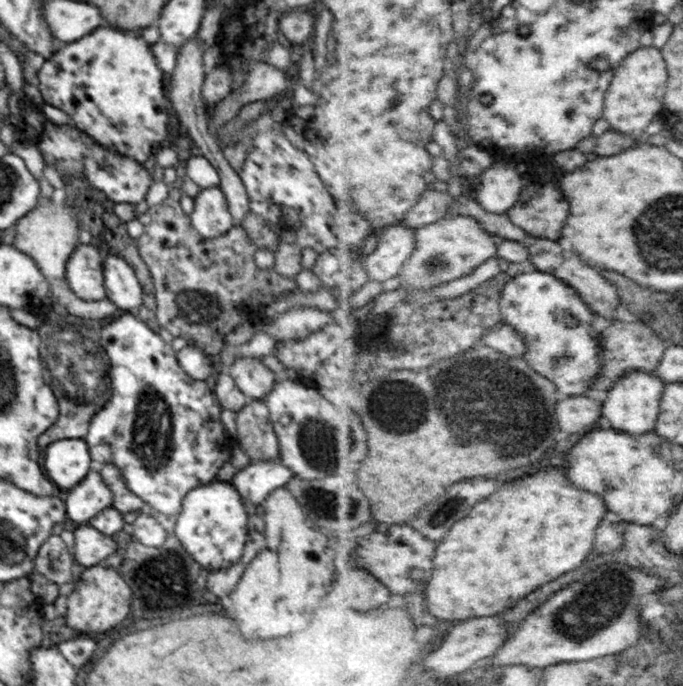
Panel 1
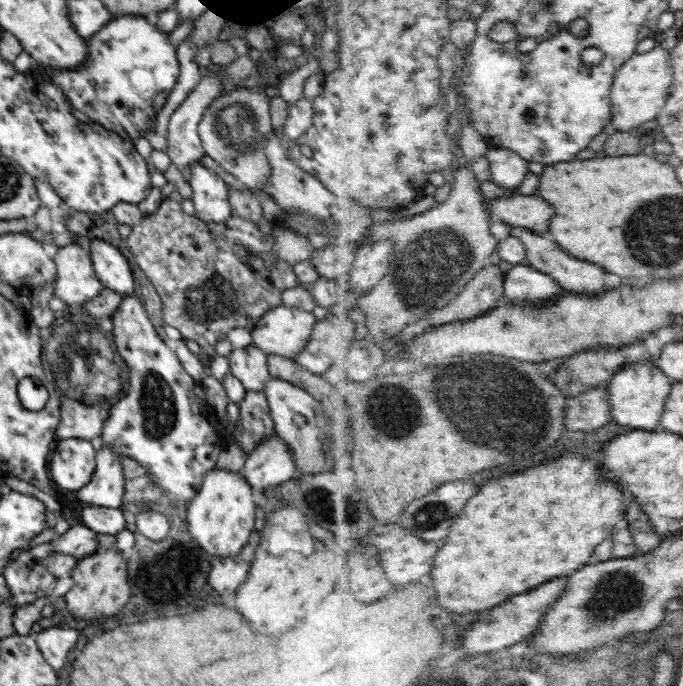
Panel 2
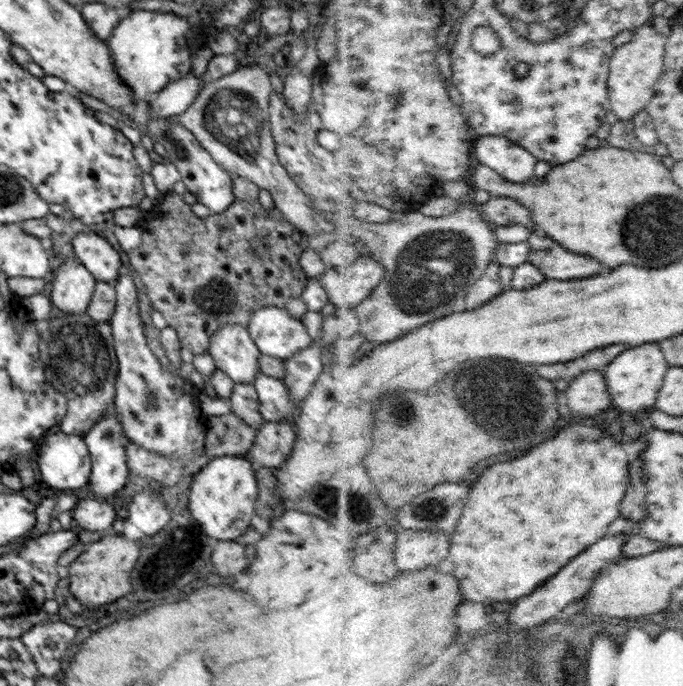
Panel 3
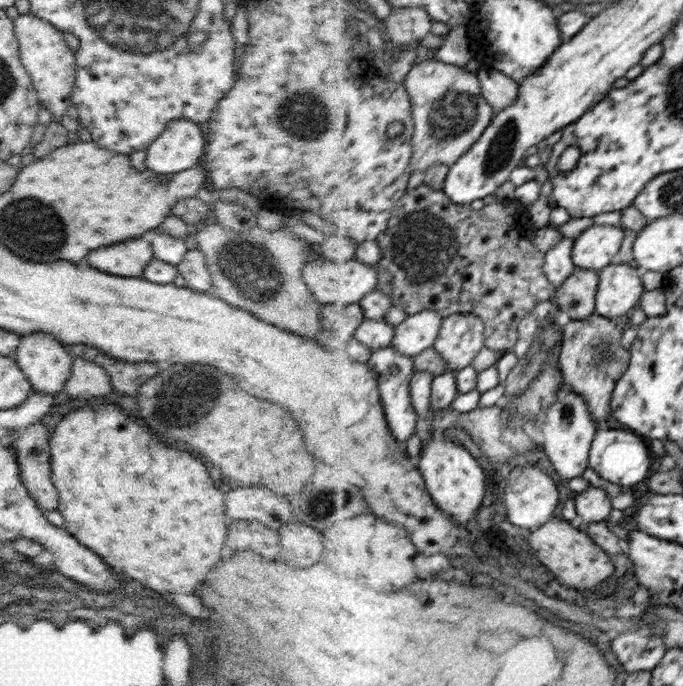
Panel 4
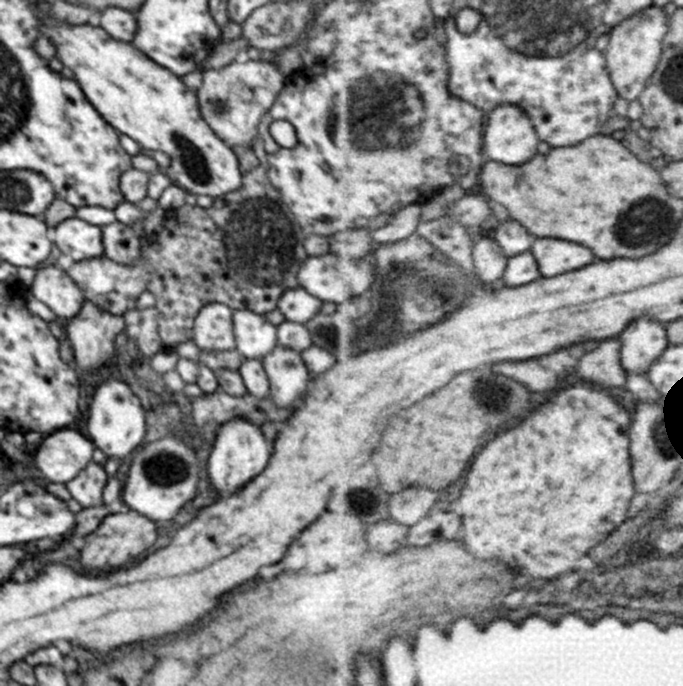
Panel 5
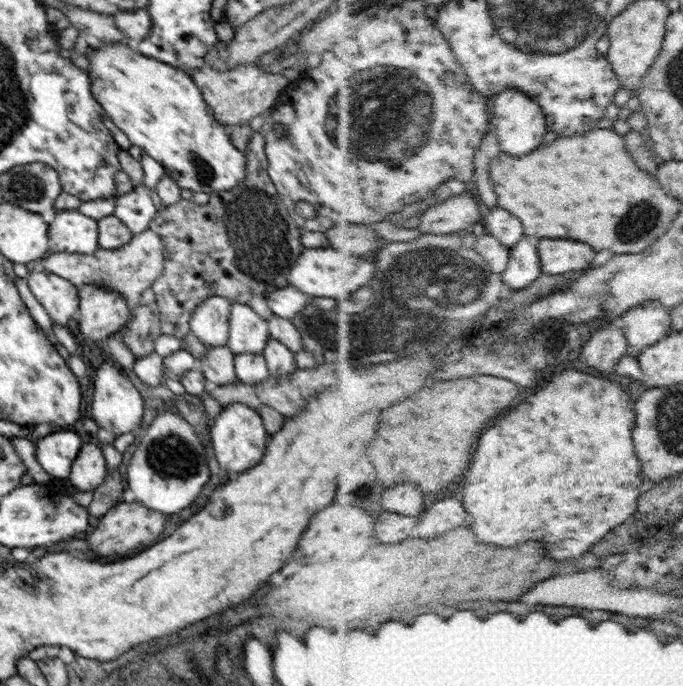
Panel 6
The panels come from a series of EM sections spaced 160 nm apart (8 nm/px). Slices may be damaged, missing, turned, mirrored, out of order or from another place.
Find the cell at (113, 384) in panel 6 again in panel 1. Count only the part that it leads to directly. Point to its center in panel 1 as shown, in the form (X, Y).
(91, 496)

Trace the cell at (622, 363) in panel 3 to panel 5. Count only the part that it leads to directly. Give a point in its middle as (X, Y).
(645, 343)

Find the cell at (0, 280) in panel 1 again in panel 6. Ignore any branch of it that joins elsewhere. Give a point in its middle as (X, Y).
(22, 236)

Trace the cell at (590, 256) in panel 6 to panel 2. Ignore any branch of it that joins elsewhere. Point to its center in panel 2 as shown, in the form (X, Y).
(582, 277)

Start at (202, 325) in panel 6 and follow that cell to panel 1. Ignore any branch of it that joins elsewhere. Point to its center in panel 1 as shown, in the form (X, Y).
(256, 381)

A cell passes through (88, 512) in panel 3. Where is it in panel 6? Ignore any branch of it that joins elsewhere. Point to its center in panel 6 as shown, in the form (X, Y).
(90, 470)

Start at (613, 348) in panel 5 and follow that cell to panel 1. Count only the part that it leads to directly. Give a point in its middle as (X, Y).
(576, 412)

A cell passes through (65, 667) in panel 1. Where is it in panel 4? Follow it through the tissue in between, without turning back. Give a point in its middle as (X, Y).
(676, 670)

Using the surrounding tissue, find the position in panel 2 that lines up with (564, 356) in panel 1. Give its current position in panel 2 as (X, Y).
(565, 360)

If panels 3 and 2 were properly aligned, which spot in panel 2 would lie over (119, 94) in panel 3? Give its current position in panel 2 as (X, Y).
(120, 92)

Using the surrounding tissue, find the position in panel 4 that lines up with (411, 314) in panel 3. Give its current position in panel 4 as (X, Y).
(271, 314)

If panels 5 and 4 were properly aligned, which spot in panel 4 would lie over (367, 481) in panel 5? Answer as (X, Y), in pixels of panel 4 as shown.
(315, 481)

